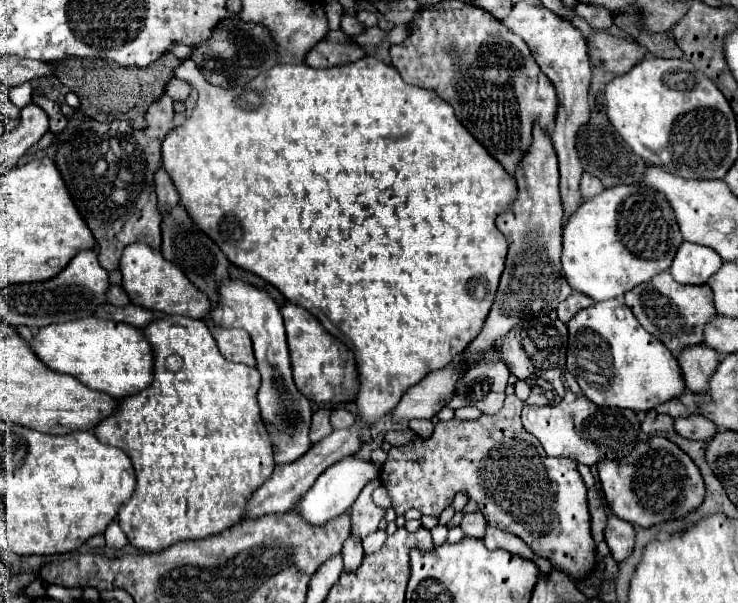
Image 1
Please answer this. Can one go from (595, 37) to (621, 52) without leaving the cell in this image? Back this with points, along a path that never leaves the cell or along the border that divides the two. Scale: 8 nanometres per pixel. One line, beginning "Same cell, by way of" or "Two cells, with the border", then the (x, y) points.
Same cell, by way of (608, 42)

